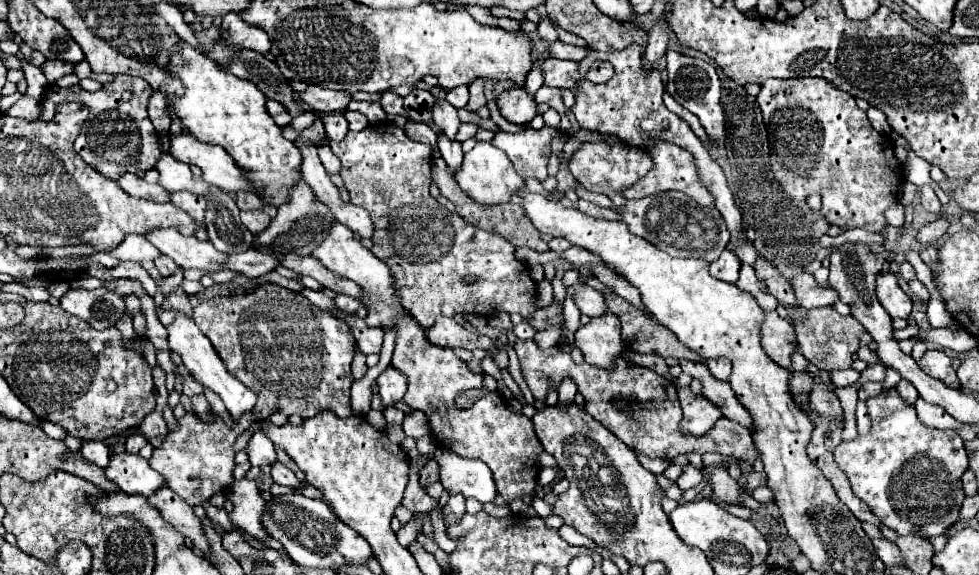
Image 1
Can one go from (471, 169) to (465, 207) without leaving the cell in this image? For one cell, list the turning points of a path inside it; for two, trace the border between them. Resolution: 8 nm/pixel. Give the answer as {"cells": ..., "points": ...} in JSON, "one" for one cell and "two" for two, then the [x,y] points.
{"cells":"two","points":[[453,174],[458,187],[464,193],[467,193],[474,203],[481,206],[501,205],[515,198]]}

